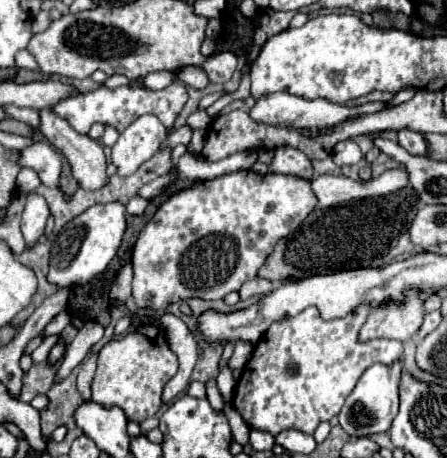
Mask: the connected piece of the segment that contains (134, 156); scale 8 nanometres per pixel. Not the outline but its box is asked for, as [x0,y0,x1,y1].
[112,114,166,176]

